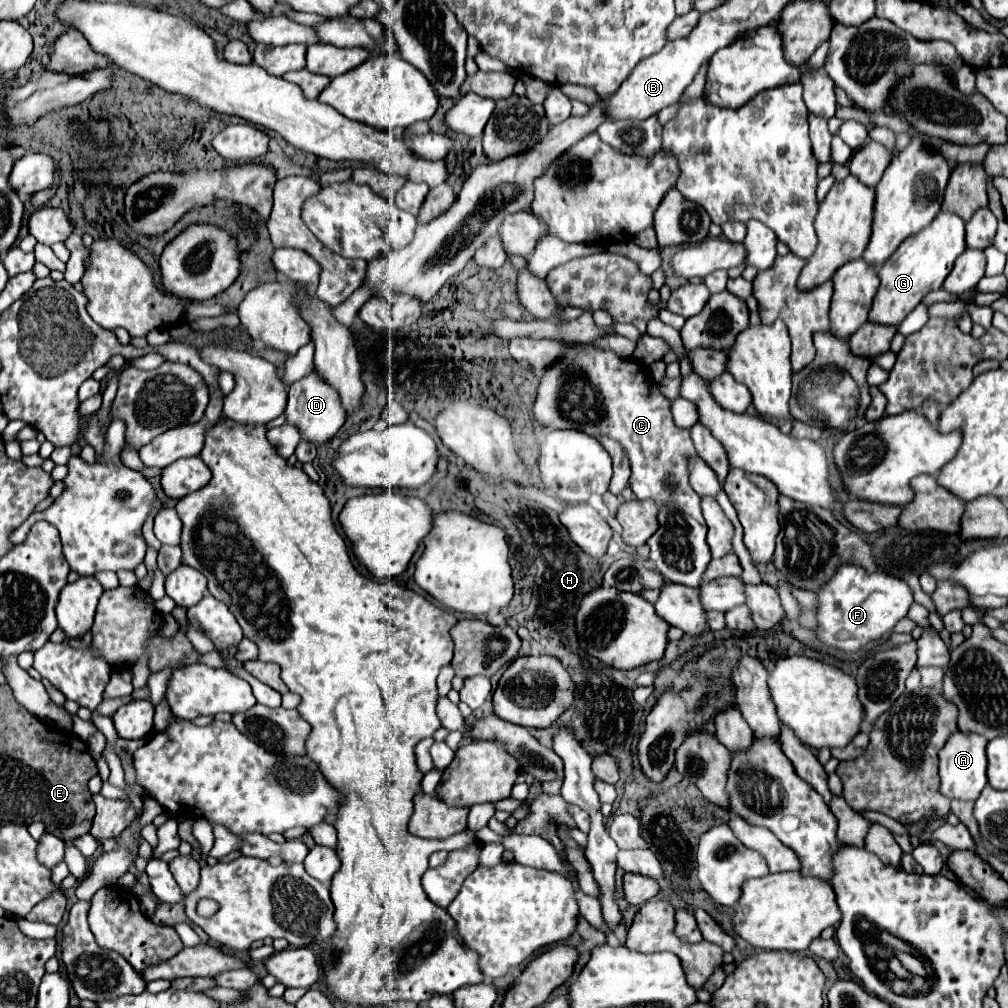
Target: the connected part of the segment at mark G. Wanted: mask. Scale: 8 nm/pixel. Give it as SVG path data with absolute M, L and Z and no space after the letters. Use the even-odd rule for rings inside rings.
M938 214L922 232L906 238L900 248L878 268L880 288L872 302L868 320L886 326L900 326L902 320L920 304L920 300L942 286L954 260L966 250L964 222L956 214Z

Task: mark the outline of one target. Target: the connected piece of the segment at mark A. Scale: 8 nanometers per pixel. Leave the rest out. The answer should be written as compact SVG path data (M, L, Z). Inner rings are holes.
M956 730L946 744L942 746L938 758L940 758L940 780L942 780L942 792L948 798L960 798L960 800L976 800L982 792L982 788L988 784L986 780L986 744L980 734L966 734Z

